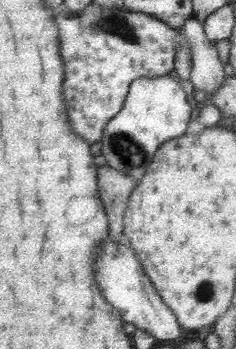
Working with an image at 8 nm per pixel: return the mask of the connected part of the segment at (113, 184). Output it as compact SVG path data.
M102 166L97 168L97 182L102 206L106 206L106 214L110 220L110 238L121 238L123 216L136 181L132 180L127 172Z

